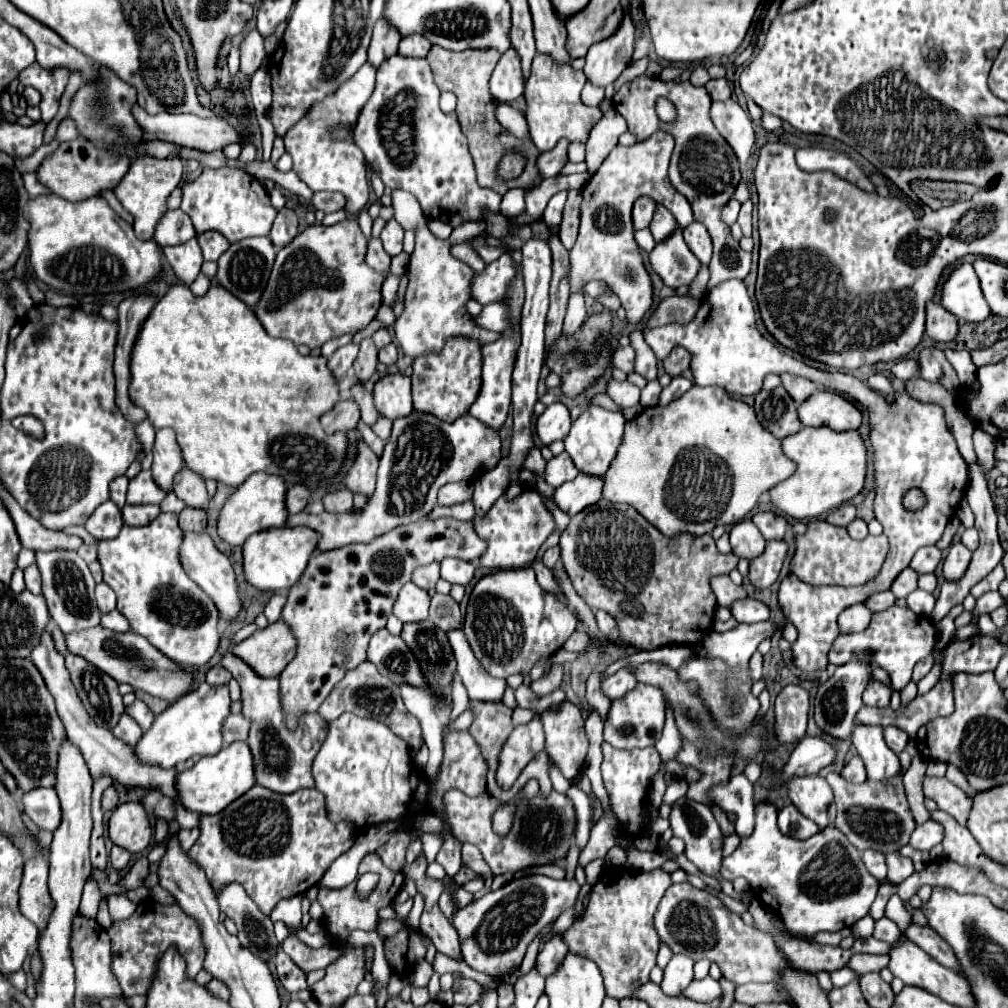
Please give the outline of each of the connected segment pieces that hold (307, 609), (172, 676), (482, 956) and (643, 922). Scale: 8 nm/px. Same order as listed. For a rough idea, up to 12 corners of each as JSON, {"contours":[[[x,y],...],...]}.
{"contours":[[[421,519],[315,551],[283,621],[285,725],[365,661],[397,591],[445,557],[477,563],[471,521]],[[97,625],[65,635],[117,683],[175,701],[191,675],[143,635]],[[527,875],[449,919],[463,961],[491,977],[521,963],[577,881]],[[607,871],[565,931],[609,997],[649,981],[669,873]]]}

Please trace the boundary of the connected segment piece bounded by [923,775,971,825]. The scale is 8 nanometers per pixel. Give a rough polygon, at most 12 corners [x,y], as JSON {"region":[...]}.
{"region":[[943,777],[923,781],[925,797],[965,825],[971,797]]}

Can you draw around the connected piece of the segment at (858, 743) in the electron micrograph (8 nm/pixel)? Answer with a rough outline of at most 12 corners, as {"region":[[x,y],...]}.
{"region":[[855,727],[853,745],[871,781],[901,775],[881,727]]}

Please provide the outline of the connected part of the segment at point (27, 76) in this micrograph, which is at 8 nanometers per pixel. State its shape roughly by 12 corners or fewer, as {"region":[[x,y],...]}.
{"region":[[31,63],[19,73],[21,85],[43,95],[41,119],[49,123],[67,87],[65,67],[47,71]]}

